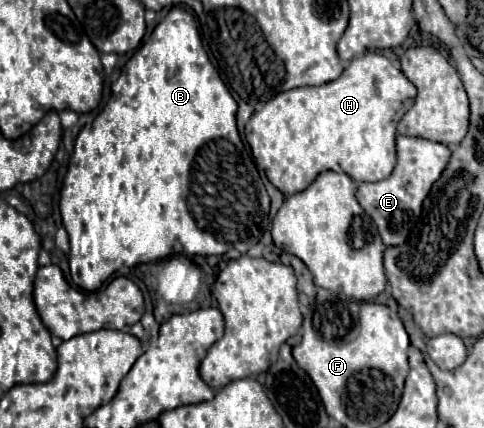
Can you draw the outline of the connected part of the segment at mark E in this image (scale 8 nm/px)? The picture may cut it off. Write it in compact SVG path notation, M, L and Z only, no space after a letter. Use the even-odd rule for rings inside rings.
M397 136L397 166L385 180L361 182L357 188L357 200L361 208L373 218L385 246L405 244L411 226L419 220L423 210L423 200L427 198L431 186L439 180L451 158L451 150L445 144L431 142L425 138Z

